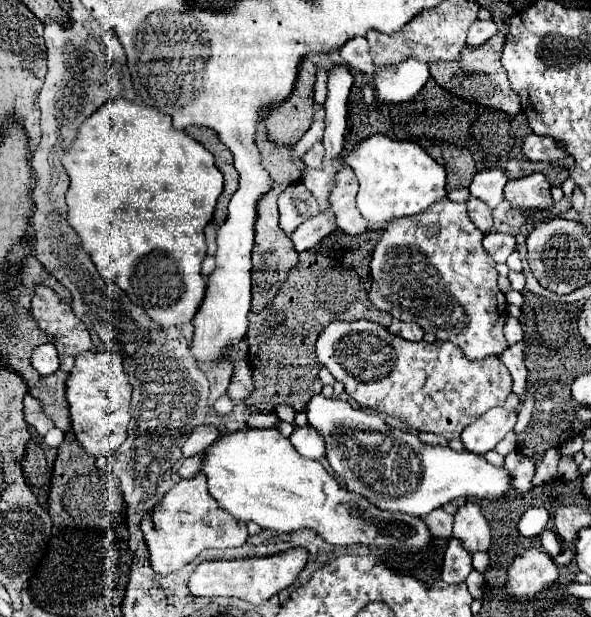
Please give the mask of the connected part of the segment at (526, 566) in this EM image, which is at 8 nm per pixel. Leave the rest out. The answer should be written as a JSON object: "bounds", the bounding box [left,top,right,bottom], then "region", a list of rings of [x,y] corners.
{"bounds":[505,549,559,601],"region":[[[529,549],[509,565],[505,593],[511,595],[513,601],[529,601],[537,593],[557,585],[557,579],[559,567],[555,561],[539,549]]]}

